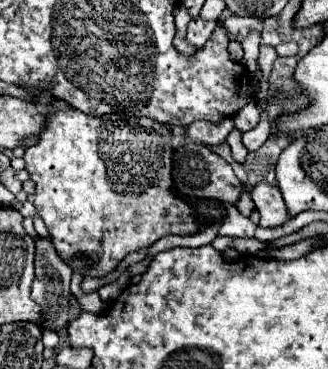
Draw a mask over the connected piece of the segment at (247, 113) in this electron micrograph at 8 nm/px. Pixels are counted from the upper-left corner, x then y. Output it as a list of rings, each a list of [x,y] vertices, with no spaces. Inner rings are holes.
[[[250,102],[242,112],[234,116],[234,128],[240,132],[248,132],[258,124],[258,120],[260,120],[260,108]]]

